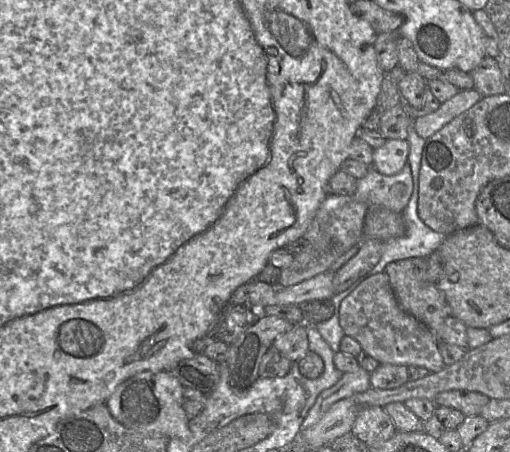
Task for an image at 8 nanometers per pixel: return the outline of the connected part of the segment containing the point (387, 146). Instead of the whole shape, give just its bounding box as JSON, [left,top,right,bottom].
[372,139,408,175]

